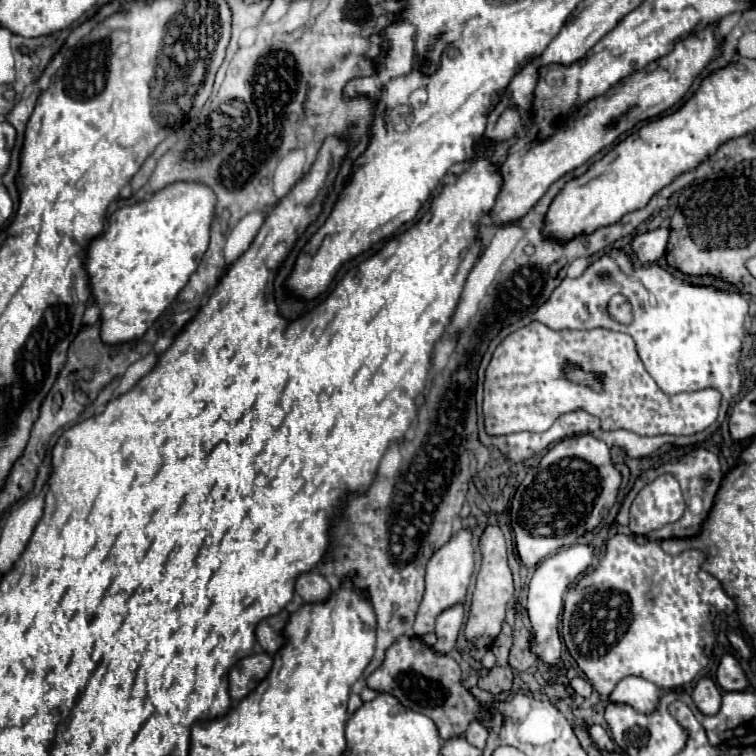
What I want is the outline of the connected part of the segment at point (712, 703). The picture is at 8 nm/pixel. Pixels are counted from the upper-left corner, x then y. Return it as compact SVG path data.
M700 678L694 692L692 692L694 704L704 714L716 714L720 708L720 688L710 678Z

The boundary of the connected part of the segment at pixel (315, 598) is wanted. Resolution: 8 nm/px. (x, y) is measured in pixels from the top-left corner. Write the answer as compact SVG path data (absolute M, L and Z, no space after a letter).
M316 570L314 572L306 572L296 580L296 594L302 596L304 602L308 604L316 604L322 600L328 600L332 594L330 584L326 582L324 576L320 576Z

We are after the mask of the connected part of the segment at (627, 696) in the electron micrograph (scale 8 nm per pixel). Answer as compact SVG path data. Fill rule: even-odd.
M628 676L622 678L614 692L610 694L610 702L622 702L622 704L630 704L634 706L638 712L652 712L658 706L658 698L660 698L660 690L650 684L648 680L636 678L636 676Z

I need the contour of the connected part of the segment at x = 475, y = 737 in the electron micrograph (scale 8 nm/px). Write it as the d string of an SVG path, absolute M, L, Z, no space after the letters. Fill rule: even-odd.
M472 722L472 724L468 726L468 730L466 730L466 740L468 740L472 746L484 748L486 738L488 738L488 732L486 732L486 728L484 728L480 722Z

